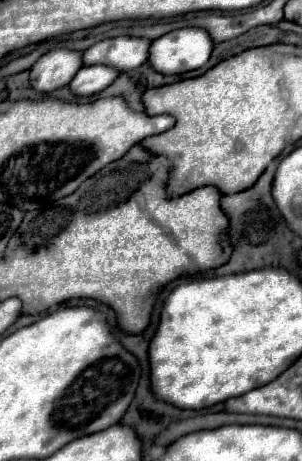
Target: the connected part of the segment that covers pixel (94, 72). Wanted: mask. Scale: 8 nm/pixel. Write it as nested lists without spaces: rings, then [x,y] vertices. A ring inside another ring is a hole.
[[[90,65],[82,67],[76,75],[74,81],[70,81],[70,91],[78,97],[92,97],[106,89],[114,79],[118,77],[118,71],[106,65]]]

